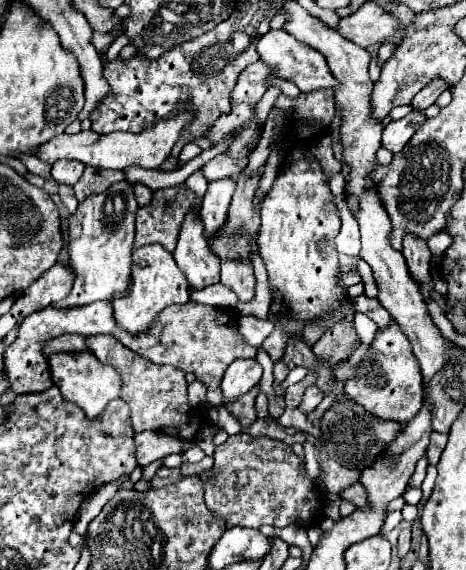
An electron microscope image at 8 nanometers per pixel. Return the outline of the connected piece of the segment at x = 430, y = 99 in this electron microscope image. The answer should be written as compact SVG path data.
M439 79L431 81L429 85L423 87L423 91L421 91L419 95L415 95L411 107L419 107L419 109L427 109L427 107L431 107L431 105L437 101L437 97L439 97L445 89L449 89L449 85L447 85L445 81L439 81Z

